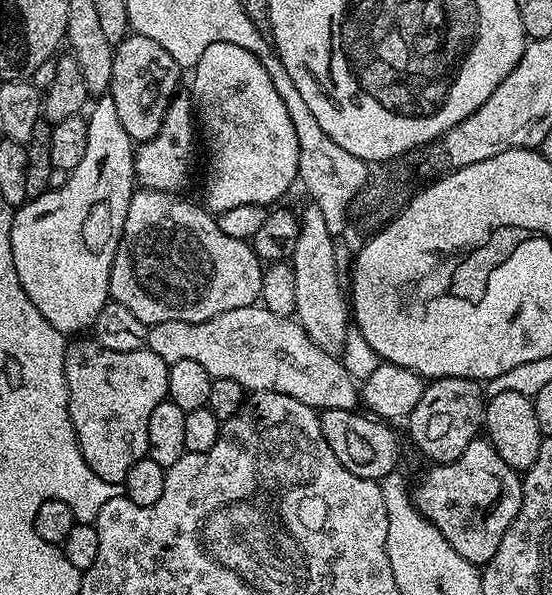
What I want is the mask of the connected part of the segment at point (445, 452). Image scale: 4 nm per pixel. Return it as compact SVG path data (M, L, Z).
M444 377L427 382L420 401L416 401L416 409L412 409L408 416L410 439L414 442L415 449L424 458L431 459L429 462L434 465L456 461L456 457L460 457L460 453L464 453L464 449L468 449L468 445L472 445L472 441L479 438L486 418L486 401L483 384L477 379Z

